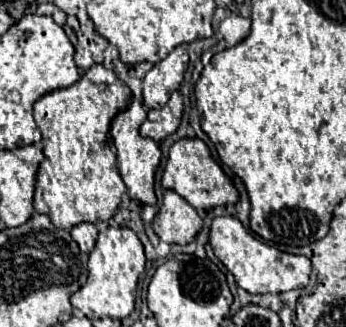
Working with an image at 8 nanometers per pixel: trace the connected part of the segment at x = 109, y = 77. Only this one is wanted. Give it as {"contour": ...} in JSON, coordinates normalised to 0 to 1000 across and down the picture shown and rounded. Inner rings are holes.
{"contour":[[[277,196],[260,202],[220,257],[150,275],[98,312],[98,367],[110,398],[121,404],[127,446],[127,489],[104,532],[98,642],[110,654],[139,654],[156,691],[202,703],[237,679],[318,673],[329,661],[353,599],[364,593],[364,569],[335,508],[335,471],[318,459],[312,440],[312,398],[324,361],[376,312],[376,294],[376,269],[347,239],[335,239],[324,214],[301,208],[295,196]]]}

